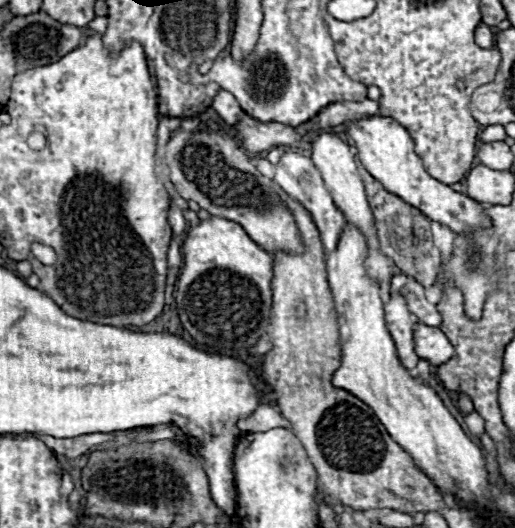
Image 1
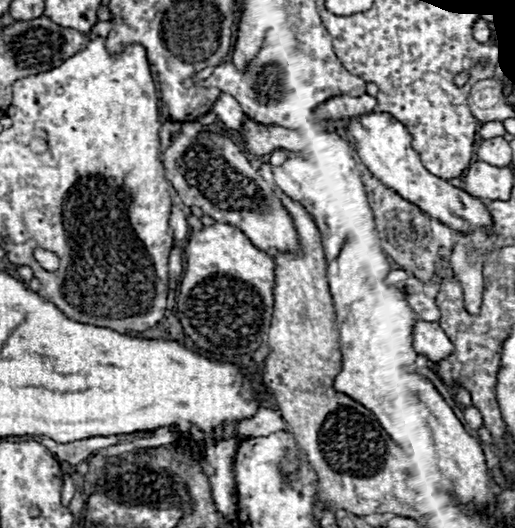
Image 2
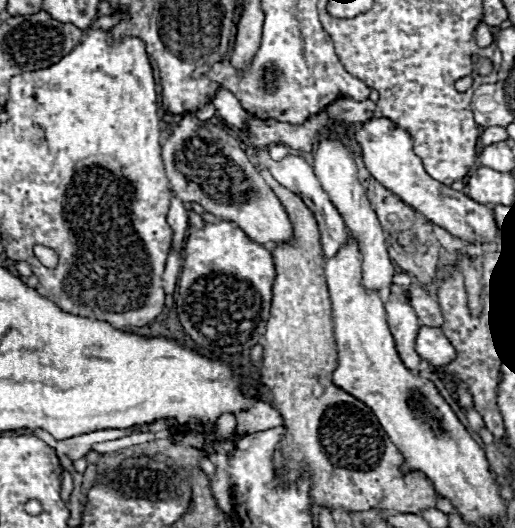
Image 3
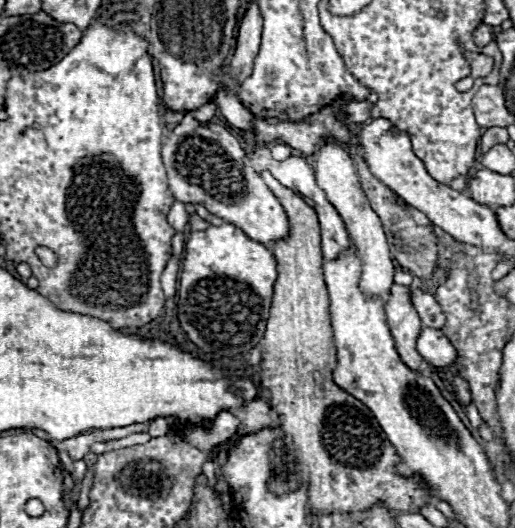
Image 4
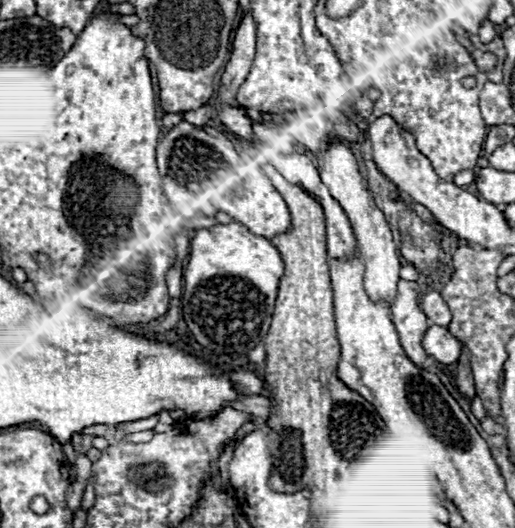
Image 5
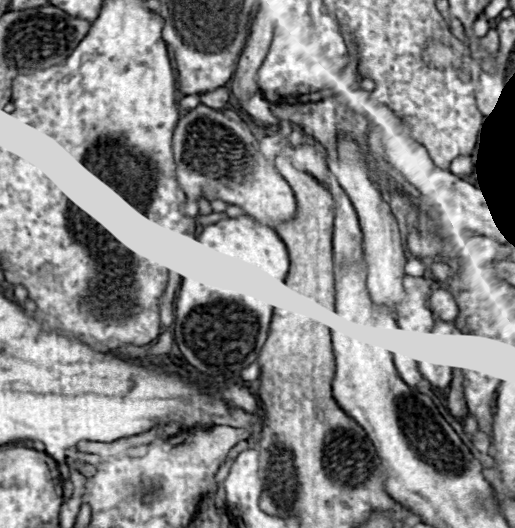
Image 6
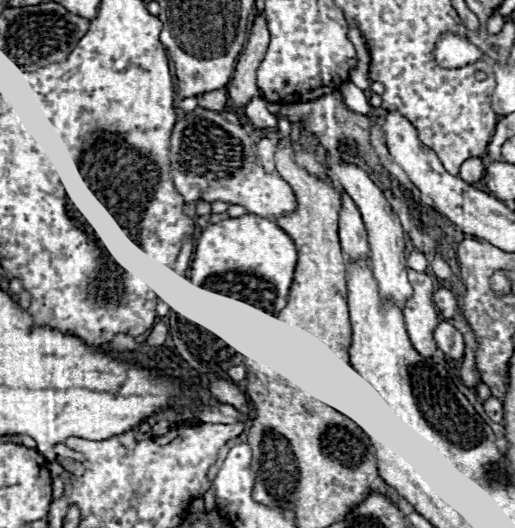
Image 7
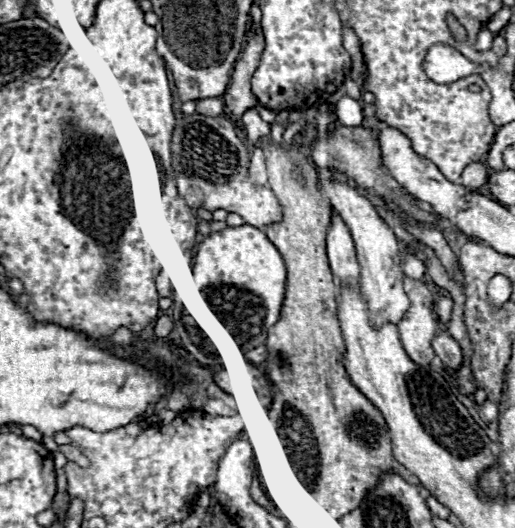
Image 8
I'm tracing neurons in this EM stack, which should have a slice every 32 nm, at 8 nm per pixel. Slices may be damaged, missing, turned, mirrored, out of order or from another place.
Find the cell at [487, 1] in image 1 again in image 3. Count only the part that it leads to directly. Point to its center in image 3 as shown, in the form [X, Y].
[494, 13]

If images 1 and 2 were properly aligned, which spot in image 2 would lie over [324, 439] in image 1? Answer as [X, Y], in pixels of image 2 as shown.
[326, 444]

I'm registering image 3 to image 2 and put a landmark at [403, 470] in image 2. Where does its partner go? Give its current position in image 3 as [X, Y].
[400, 466]

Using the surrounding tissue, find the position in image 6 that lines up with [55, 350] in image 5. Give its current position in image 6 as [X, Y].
[49, 372]

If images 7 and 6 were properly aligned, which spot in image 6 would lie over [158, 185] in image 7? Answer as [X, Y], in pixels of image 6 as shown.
[162, 183]

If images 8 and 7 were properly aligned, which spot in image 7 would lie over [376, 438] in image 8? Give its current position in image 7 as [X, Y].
[356, 454]

